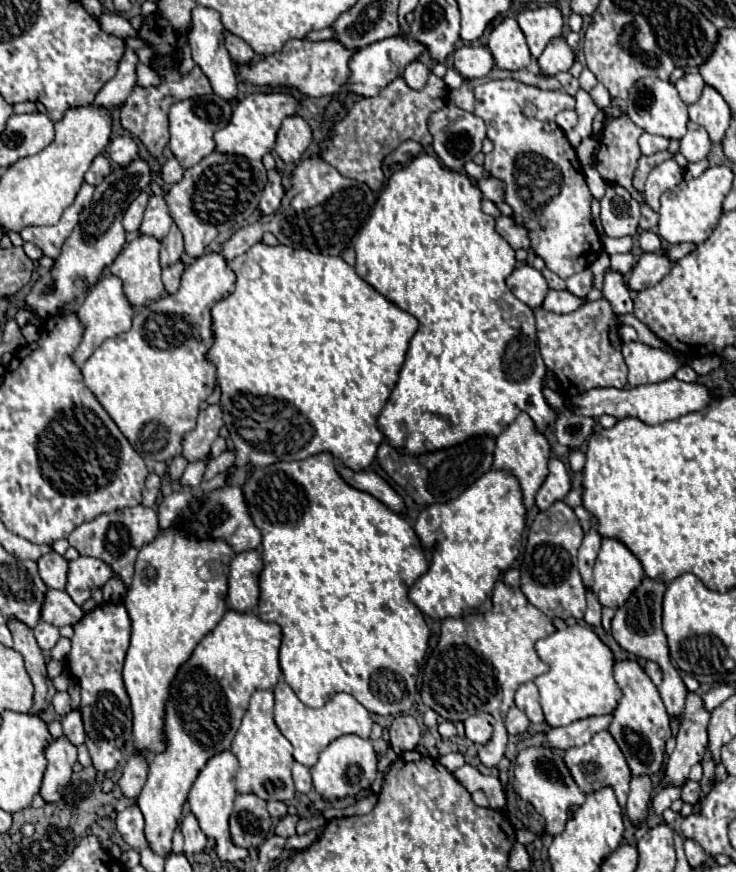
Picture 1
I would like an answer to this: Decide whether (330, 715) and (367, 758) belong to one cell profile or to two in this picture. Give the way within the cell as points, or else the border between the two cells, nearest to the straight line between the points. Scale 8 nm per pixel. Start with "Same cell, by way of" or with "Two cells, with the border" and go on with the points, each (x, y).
Two cells, with the border (310, 768), (317, 763), (321, 751), (331, 741), (342, 737), (344, 734), (358, 735), (361, 739), (370, 739)

